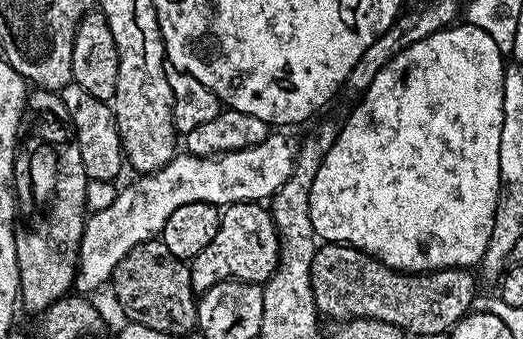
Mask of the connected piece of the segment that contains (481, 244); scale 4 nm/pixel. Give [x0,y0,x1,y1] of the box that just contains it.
[310,23,507,273]

